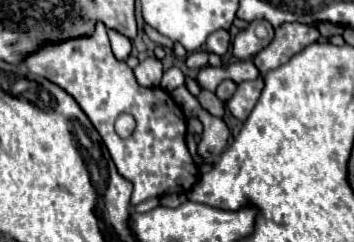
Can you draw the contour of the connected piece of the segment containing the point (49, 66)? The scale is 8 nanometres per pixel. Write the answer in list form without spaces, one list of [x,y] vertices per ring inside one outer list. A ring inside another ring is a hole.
[[[98,24],[94,30],[94,36],[90,38],[74,38],[74,42],[62,42],[62,46],[46,46],[42,54],[34,54],[34,58],[26,58],[24,66],[42,76],[50,78],[50,82],[58,84],[62,90],[66,90],[78,104],[84,108],[84,114],[90,118],[94,128],[100,136],[104,136],[104,144],[120,172],[130,184],[132,184],[132,200],[130,204],[136,206],[148,198],[160,198],[166,194],[186,194],[190,186],[198,180],[198,166],[192,158],[180,158],[180,150],[186,148],[186,128],[184,128],[184,114],[180,114],[180,106],[172,100],[172,96],[162,88],[142,88],[138,86],[132,68],[128,68],[126,62],[120,62],[114,58],[110,50],[110,40],[106,34],[106,26]],[[128,112],[136,120],[136,128],[130,138],[120,138],[114,132],[114,120],[118,114]]]

